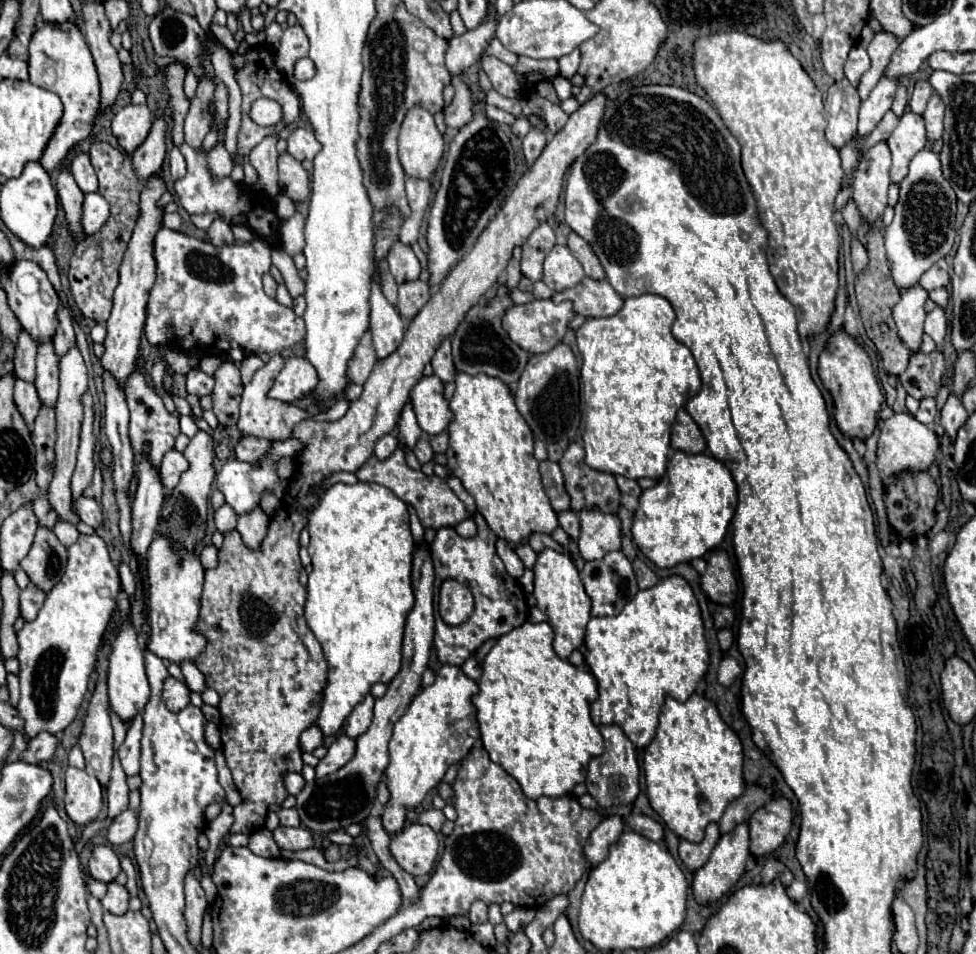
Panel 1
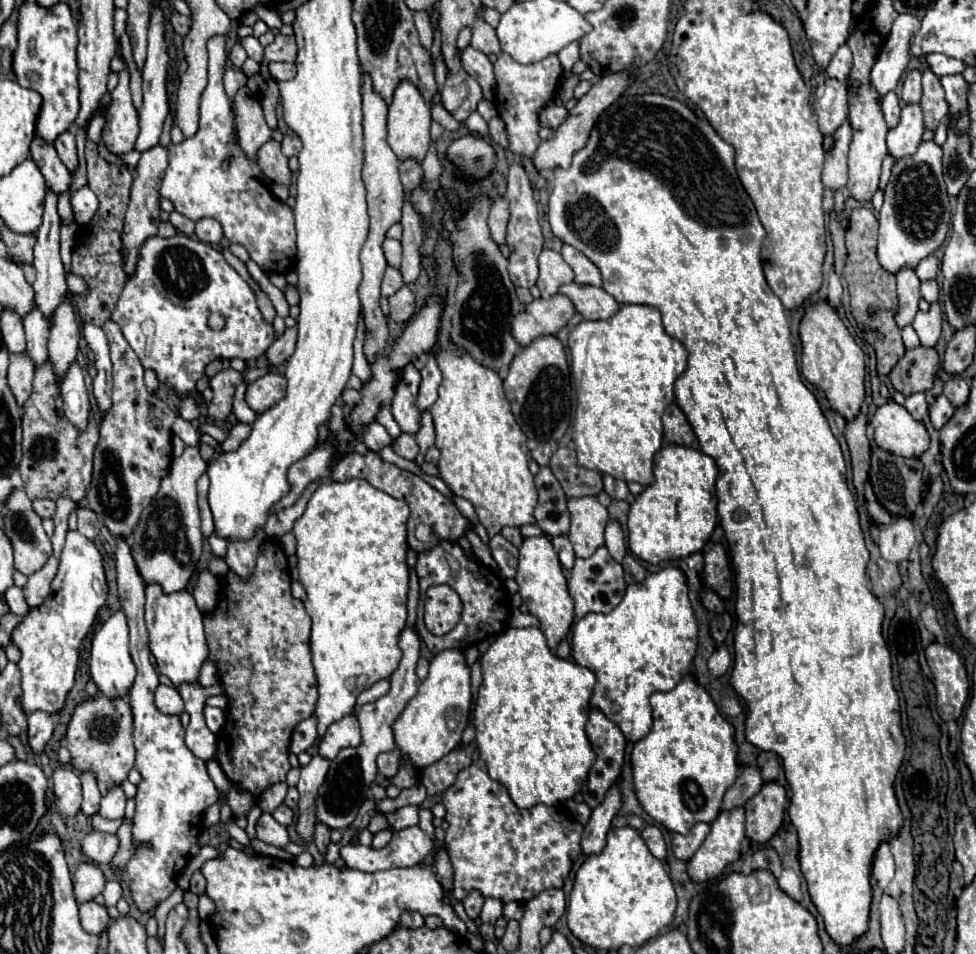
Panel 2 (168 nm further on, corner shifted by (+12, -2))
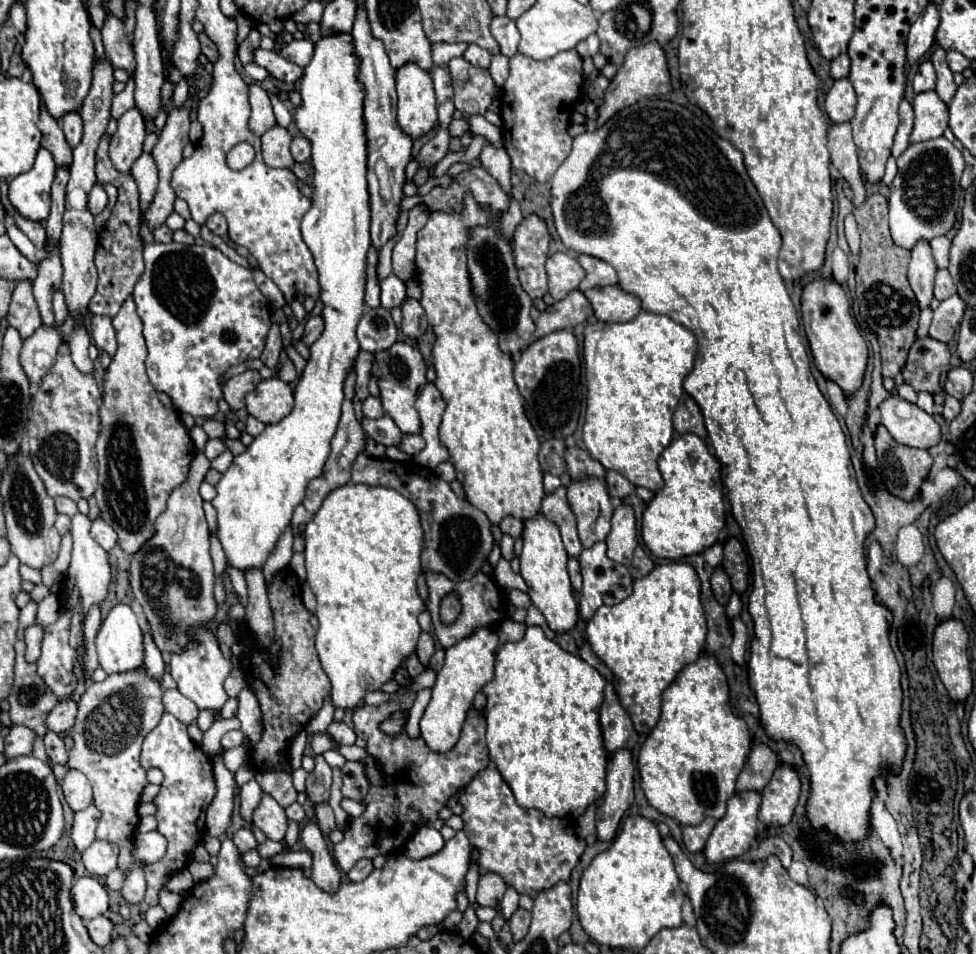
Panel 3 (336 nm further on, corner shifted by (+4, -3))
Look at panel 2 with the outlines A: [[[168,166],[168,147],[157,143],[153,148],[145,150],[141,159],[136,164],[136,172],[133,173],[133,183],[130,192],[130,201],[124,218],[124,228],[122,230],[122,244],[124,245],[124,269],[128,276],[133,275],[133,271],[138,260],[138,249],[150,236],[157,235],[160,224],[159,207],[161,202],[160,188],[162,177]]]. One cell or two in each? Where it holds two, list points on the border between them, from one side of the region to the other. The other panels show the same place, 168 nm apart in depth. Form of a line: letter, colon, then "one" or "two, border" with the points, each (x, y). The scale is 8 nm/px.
A: one

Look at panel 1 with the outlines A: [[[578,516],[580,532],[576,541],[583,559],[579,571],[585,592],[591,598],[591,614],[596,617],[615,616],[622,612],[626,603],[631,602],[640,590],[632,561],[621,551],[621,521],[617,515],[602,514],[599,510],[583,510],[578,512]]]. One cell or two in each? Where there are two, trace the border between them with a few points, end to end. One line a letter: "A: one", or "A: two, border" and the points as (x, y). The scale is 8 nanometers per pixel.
A: two, border (620, 549), (609, 551), (600, 560), (583, 561)

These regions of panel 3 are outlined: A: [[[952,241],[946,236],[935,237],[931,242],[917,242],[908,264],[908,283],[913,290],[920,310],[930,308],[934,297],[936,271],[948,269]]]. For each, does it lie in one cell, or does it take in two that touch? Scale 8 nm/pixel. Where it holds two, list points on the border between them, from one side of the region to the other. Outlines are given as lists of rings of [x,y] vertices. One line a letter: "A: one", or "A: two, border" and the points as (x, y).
A: two, border (930, 242), (931, 254), (938, 269)

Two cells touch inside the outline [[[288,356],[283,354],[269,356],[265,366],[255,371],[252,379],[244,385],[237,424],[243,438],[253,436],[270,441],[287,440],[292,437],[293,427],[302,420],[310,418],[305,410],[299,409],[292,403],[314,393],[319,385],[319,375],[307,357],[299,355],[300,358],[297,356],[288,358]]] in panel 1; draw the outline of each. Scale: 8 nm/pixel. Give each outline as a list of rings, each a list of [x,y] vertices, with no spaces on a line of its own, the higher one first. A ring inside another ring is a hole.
[[[273,354],[267,358],[265,366],[255,371],[255,375],[248,384],[244,385],[242,400],[240,402],[240,417],[237,428],[243,438],[257,437],[270,441],[283,441],[292,437],[293,427],[302,420],[310,418],[305,410],[301,410],[298,406],[283,400],[271,398],[268,392],[271,391],[275,377],[279,375],[279,371],[284,366],[285,356],[283,354]]]
[[[285,356],[284,366],[275,377],[268,395],[283,402],[293,403],[314,393],[319,385],[319,375],[307,357],[288,356]]]

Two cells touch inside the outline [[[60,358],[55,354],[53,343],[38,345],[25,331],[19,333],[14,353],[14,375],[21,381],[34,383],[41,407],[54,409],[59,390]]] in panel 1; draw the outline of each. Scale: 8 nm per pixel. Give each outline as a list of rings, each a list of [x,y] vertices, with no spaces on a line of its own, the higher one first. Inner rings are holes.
[[[25,331],[19,333],[14,353],[14,375],[21,381],[34,383],[38,344]]]
[[[53,343],[38,345],[36,356],[36,377],[34,386],[41,407],[54,409],[59,390],[60,358],[55,354]]]

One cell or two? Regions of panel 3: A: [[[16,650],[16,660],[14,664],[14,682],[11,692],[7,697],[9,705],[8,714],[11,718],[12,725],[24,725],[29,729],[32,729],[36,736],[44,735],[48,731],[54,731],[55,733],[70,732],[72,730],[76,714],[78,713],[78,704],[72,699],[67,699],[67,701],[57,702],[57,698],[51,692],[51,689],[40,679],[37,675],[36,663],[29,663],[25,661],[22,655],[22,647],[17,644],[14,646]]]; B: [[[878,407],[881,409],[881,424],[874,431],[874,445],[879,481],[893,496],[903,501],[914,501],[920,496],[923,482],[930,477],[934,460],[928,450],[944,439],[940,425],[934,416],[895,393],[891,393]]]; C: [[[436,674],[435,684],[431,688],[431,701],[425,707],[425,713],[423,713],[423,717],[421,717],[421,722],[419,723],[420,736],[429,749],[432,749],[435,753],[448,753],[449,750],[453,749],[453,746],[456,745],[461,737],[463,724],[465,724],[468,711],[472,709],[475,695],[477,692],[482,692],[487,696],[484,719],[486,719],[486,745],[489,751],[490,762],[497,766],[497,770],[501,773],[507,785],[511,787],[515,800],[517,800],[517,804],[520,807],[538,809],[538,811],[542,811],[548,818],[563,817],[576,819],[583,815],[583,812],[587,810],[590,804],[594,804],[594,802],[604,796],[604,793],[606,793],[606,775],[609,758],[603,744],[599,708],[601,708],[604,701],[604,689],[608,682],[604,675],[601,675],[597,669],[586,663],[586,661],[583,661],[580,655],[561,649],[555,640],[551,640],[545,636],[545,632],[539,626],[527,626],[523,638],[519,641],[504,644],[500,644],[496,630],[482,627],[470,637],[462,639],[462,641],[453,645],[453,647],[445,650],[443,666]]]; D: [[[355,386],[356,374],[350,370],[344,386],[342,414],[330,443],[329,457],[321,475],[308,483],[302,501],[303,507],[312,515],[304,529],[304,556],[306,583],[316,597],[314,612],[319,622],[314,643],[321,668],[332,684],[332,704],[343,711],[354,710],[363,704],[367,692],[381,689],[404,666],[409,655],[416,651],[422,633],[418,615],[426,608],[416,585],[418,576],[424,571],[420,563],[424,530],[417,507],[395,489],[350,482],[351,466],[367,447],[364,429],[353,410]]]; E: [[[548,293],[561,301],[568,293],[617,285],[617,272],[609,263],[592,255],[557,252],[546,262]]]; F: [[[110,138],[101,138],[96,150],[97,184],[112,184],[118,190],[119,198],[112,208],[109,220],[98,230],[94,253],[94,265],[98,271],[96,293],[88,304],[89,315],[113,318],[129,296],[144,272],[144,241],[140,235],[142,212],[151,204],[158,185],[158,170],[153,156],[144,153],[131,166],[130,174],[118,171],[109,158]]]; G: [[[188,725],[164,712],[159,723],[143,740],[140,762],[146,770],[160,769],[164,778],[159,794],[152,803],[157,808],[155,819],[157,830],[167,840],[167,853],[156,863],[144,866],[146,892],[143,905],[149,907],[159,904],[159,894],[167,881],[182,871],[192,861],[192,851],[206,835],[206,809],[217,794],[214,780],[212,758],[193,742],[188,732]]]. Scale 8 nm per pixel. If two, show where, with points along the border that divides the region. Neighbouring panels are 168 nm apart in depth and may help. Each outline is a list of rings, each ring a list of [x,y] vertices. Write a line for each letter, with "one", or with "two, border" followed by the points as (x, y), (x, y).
A: two, border (57, 702), (44, 719), (44, 726), (48, 730)
B: two, border (882, 423), (886, 430), (901, 444), (927, 450)
C: two, border (500, 644), (495, 650), (492, 677), (481, 688), (482, 691)
D: two, border (349, 482), (334, 488), (312, 515)
E: two, border (575, 254), (578, 264), (585, 273), (578, 289)
F: two, border (130, 173), (136, 184), (141, 212)
G: one

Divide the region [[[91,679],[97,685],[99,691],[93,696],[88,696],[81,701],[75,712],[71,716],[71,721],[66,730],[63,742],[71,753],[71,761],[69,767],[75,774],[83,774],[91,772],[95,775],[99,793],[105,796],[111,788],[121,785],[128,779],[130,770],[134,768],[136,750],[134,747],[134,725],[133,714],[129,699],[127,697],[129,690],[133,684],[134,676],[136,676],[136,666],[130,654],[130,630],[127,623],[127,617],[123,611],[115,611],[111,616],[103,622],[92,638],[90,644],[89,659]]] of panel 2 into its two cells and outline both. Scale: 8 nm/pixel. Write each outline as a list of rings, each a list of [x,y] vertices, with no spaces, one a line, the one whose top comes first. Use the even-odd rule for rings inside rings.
[[[115,611],[103,622],[92,638],[89,659],[91,679],[102,694],[109,698],[128,695],[136,676],[136,666],[130,654],[130,630],[123,611]]]
[[[98,691],[93,696],[87,695],[86,699],[76,707],[63,740],[69,753],[71,753],[69,767],[78,775],[85,772],[94,774],[99,793],[105,796],[111,788],[125,782],[128,779],[127,774],[134,768],[136,750],[133,739],[134,725],[131,705],[129,705],[129,699],[126,695],[119,696],[119,698],[109,698]]]

